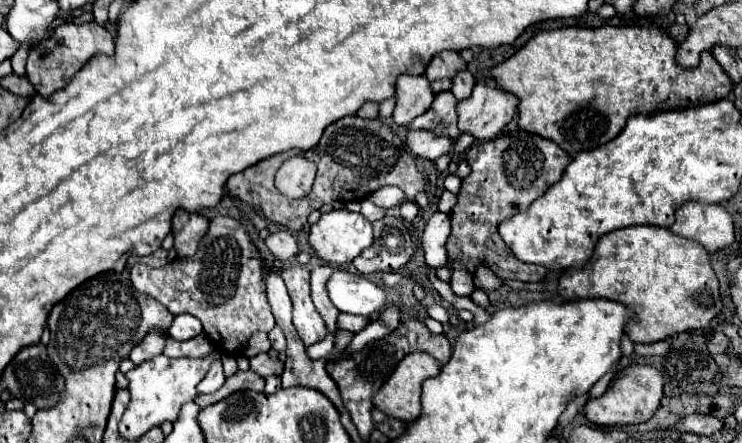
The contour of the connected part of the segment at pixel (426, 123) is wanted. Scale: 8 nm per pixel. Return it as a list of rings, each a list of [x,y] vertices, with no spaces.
[[[442,92],[436,94],[432,106],[428,112],[424,112],[422,116],[414,118],[408,124],[408,130],[430,130],[434,134],[442,134],[442,136],[450,136],[452,140],[456,140],[462,130],[458,128],[458,112],[456,112],[456,96],[452,92]]]

